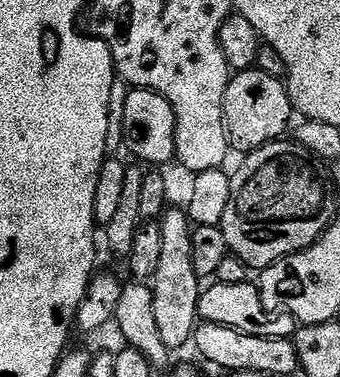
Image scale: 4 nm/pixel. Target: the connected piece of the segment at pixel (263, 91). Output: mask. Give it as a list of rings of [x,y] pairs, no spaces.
[[[250,69],[236,72],[230,78],[223,97],[223,117],[230,148],[234,152],[248,153],[278,142],[289,122],[295,119],[295,112],[288,86],[282,80],[271,77],[271,73]]]

